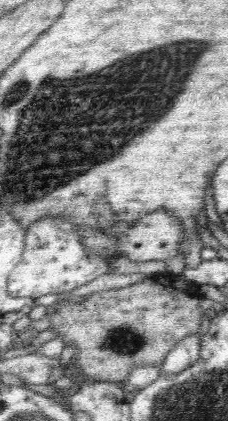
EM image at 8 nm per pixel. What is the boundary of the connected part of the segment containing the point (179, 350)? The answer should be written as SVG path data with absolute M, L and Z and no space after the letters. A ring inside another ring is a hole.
M199 332L186 335L177 345L169 351L163 363L161 363L160 375L177 375L179 371L189 369L193 363L197 363L200 357L202 338Z

